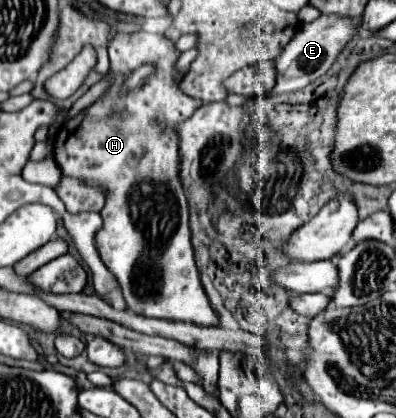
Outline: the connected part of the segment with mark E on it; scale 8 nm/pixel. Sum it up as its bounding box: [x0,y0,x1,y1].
[274,17,360,95]

